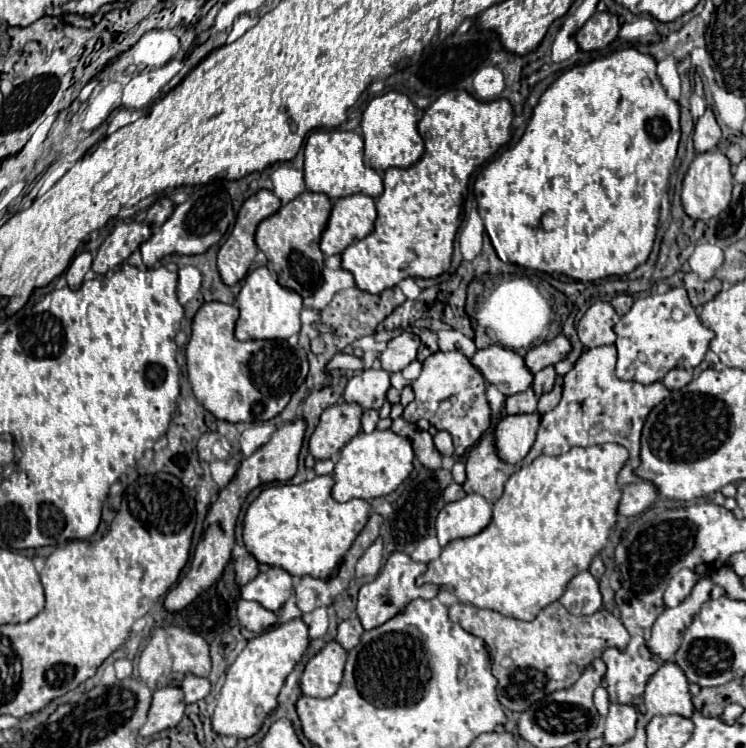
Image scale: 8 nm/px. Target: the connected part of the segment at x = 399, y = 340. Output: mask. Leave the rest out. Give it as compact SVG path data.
M402 332L394 340L388 342L388 348L380 354L382 368L386 372L400 372L412 360L416 360L416 352L420 346L420 338L412 332Z

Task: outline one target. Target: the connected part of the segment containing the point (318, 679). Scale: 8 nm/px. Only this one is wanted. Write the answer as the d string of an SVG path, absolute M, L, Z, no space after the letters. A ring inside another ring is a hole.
M328 642L304 668L300 690L312 698L330 698L342 682L346 664L346 650L336 642Z

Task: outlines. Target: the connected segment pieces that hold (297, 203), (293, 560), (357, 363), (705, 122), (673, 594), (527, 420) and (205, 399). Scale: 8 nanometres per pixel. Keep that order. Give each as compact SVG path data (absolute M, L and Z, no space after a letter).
M302 192L298 198L282 206L276 214L262 220L256 230L256 244L266 254L268 262L278 274L276 280L280 282L280 286L300 294L302 298L314 294L322 282L324 254L318 244L326 228L326 222L330 218L330 212L332 212L332 200L326 194Z
M332 474L316 476L298 486L268 486L246 510L244 544L248 552L264 564L284 568L292 576L332 576L342 556L352 546L358 532L368 522L370 504L366 500L348 500L344 504L332 498Z
M337 353L327 364L326 369L330 372L335 369L339 370L363 370L363 363L360 358L345 353Z
M706 108L704 116L698 118L696 128L694 128L694 148L698 154L714 150L716 144L720 140L720 126L714 118L714 112L710 108Z
M688 568L680 570L680 572L670 580L670 584L668 584L668 588L666 588L666 594L664 594L666 606L674 608L674 606L678 606L682 600L686 600L698 580L700 580L700 576L698 576L694 570L688 570Z
M518 414L518 416L506 416L496 426L496 448L500 460L508 464L522 462L528 450L534 444L536 432L540 424L540 414Z
M224 302L202 304L198 314L192 320L192 336L186 346L186 368L188 380L196 400L212 412L218 420L226 422L268 422L278 416L290 396L306 382L308 360L302 348L292 348L286 340L246 340L240 342L234 338L234 324L238 318L238 308Z

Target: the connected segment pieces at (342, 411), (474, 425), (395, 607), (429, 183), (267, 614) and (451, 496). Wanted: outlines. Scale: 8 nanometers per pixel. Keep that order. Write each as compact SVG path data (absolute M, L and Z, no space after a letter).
M334 404L320 416L320 424L310 438L310 454L316 460L336 458L336 454L360 432L362 408L356 404Z
M458 350L430 354L422 364L422 374L412 382L412 390L414 400L404 408L402 418L408 422L426 418L436 430L450 432L456 456L464 456L490 428L490 406L486 400L484 378Z
M392 552L390 558L386 560L382 572L376 576L376 580L372 580L372 582L368 582L368 584L364 584L360 588L356 612L358 612L358 618L360 618L362 626L364 626L364 630L372 630L376 626L382 626L390 618L402 614L406 610L406 604L412 602L412 600L416 600L416 598L430 600L430 598L438 596L438 592L442 590L440 586L432 586L432 584L416 586L416 578L420 574L424 574L424 570L426 570L426 564L424 562L414 562L404 552Z
M450 90L424 110L418 122L418 132L426 144L422 158L406 170L386 170L384 192L376 198L378 220L374 232L348 246L346 254L342 254L342 268L354 274L360 290L378 294L404 278L436 278L450 268L468 178L510 142L510 130L512 106L506 98L488 102L476 100L466 90Z
M240 600L238 602L238 620L244 628L248 628L254 634L266 632L270 626L276 624L276 614L270 610L264 610L258 602Z
M452 482L452 484L444 490L444 500L446 500L446 502L454 502L454 500L460 500L460 498L464 498L464 496L466 496L466 492L464 492L462 486L456 484L456 482Z

